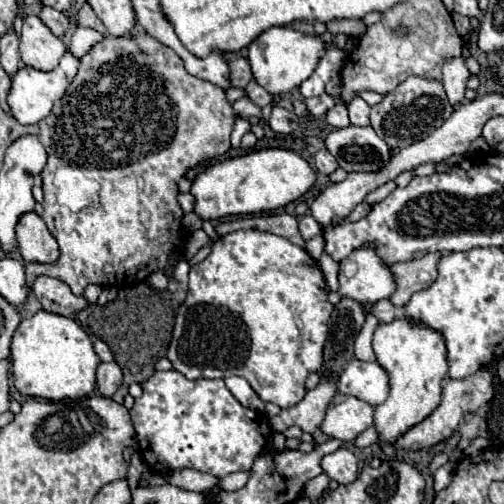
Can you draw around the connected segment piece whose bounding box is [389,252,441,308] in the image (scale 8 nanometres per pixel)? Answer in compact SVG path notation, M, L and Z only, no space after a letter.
M431 252L431 254L425 254L423 258L411 260L411 262L393 264L391 274L395 276L397 290L389 298L391 304L397 308L403 308L415 292L429 288L437 276L437 260L439 258L441 258L439 252Z

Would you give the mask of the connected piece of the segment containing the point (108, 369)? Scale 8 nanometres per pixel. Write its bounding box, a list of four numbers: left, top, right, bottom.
[97,362,121,396]

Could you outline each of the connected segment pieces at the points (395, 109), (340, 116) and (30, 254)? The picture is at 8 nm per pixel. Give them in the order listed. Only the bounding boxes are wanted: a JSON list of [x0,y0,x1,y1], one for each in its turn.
[[371,76,455,148],[325,104,349,128],[17,212,59,264]]

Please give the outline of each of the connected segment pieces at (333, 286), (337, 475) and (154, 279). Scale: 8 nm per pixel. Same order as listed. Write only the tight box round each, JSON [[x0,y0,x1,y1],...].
[[319,254,339,292],[321,448,357,484],[147,270,167,290]]

